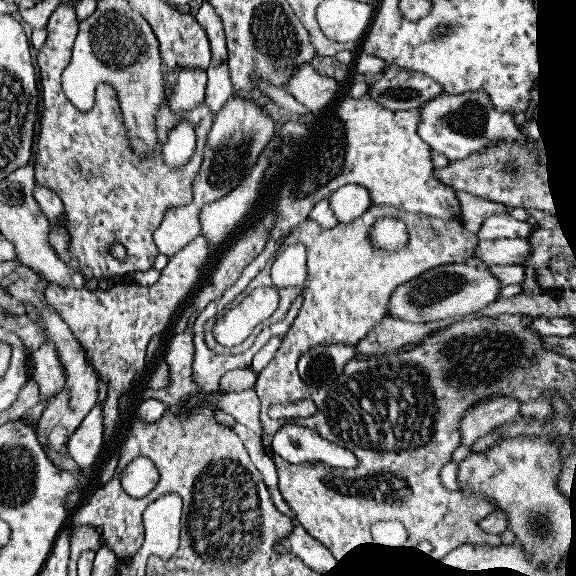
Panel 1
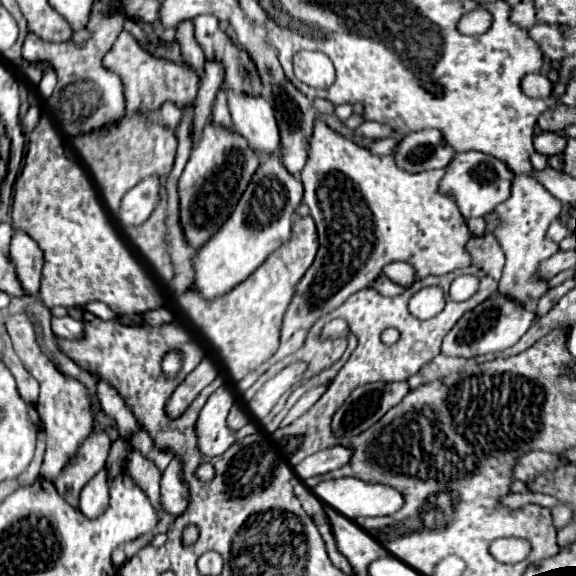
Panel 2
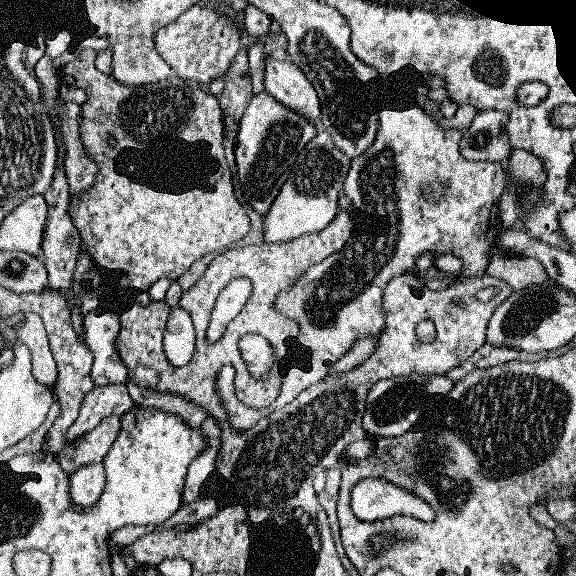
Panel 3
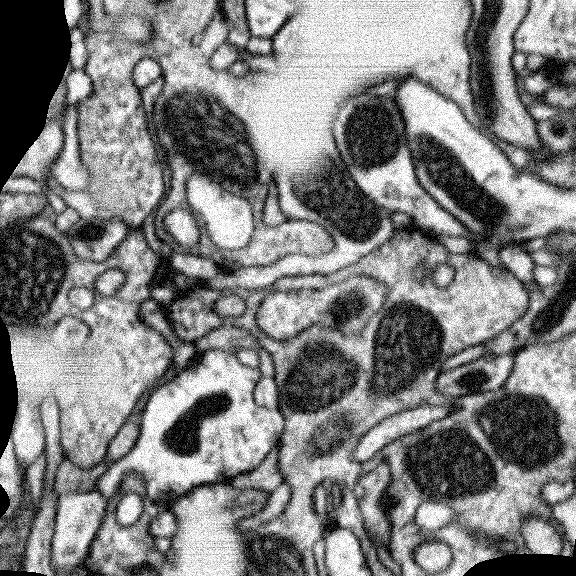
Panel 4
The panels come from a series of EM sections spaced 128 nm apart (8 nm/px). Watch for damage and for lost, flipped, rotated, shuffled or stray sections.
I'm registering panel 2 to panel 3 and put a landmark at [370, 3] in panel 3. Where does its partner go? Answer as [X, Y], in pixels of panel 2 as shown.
[300, 13]

